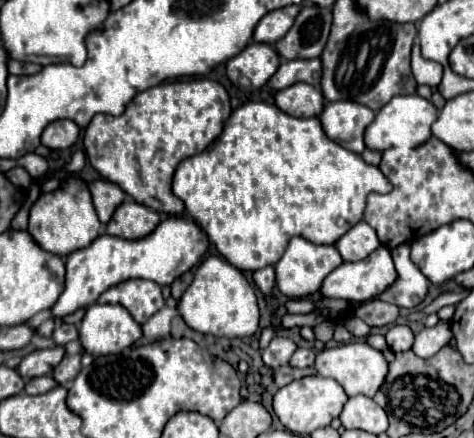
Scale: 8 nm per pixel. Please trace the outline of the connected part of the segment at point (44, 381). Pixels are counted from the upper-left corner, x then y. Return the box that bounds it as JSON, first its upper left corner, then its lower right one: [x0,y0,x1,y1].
[25,376,57,394]

